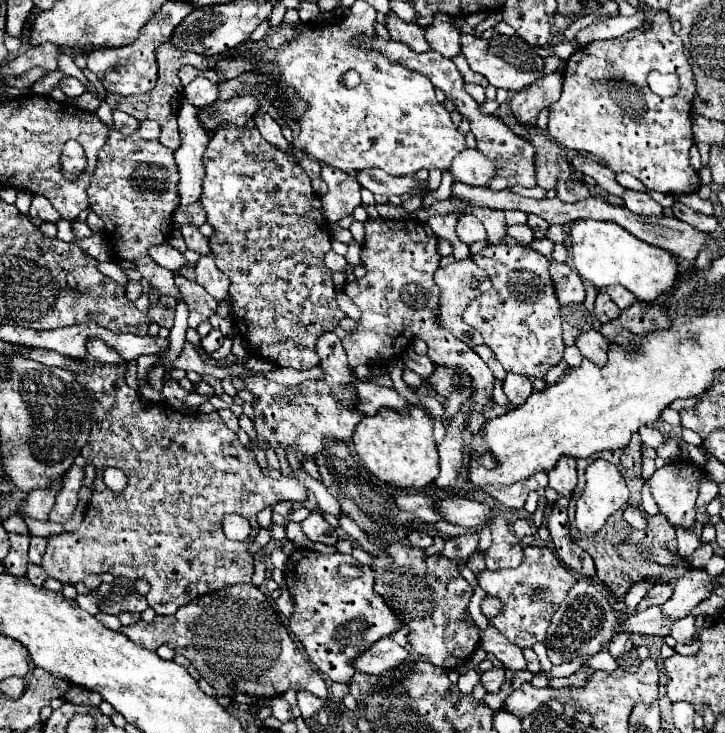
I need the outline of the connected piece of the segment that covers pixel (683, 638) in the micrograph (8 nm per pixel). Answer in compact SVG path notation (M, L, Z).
M688 616L680 622L676 622L672 626L672 636L678 640L678 642L690 642L690 638L695 634L695 618L693 616Z

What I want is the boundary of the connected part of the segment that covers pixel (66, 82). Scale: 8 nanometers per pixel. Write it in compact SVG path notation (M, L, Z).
M70 76L62 78L60 84L58 84L58 88L60 88L66 96L80 96L82 92L86 92L86 88L84 88L76 78L70 78Z

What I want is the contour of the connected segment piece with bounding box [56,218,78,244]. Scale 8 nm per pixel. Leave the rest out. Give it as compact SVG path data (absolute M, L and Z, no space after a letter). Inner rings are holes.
M58 220L56 222L58 226L58 238L64 240L64 242L76 242L78 244L78 238L74 236L74 230L72 230L72 222L66 222L66 220Z

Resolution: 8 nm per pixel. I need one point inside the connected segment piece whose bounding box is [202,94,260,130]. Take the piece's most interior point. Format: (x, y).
(239, 110)

